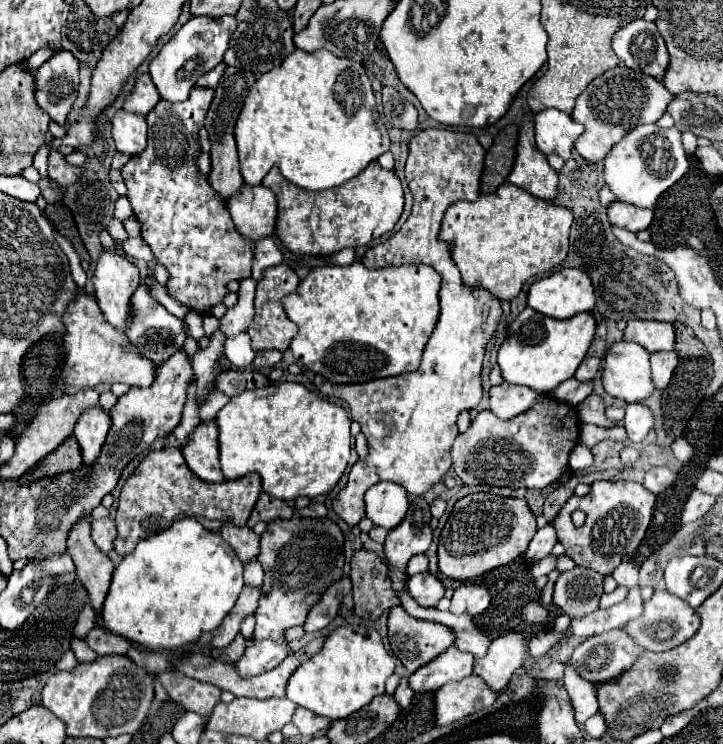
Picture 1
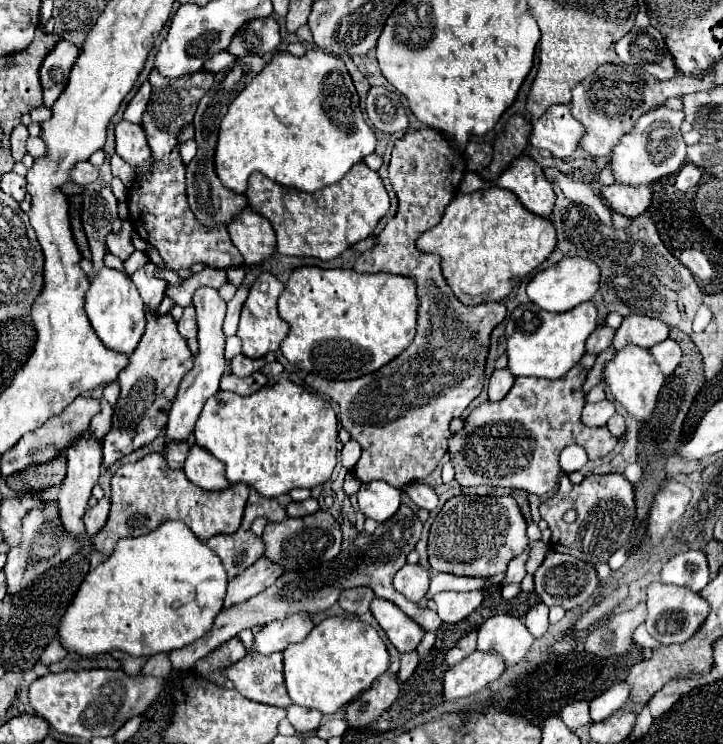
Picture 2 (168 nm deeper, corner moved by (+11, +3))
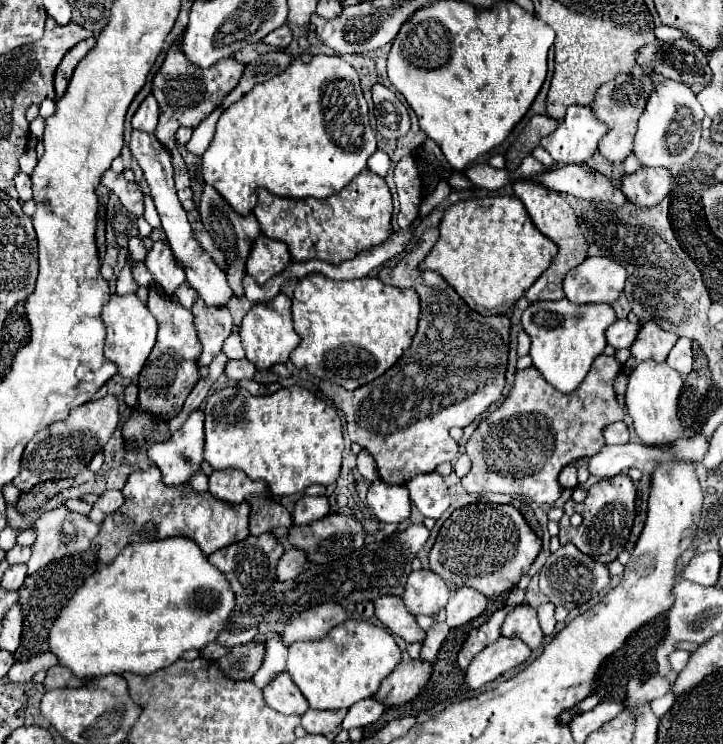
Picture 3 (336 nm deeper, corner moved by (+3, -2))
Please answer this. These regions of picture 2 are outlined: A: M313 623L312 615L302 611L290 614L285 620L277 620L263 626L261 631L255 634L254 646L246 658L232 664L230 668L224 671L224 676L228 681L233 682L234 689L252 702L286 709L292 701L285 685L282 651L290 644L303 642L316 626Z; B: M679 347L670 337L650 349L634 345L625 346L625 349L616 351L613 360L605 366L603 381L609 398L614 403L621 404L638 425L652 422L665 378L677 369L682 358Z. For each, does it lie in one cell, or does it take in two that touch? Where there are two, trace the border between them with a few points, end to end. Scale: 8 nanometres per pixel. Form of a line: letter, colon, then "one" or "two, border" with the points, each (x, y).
A: two, border (250, 651), (264, 654), (274, 651), (281, 652)
B: two, border (650, 349), (650, 354), (665, 377)

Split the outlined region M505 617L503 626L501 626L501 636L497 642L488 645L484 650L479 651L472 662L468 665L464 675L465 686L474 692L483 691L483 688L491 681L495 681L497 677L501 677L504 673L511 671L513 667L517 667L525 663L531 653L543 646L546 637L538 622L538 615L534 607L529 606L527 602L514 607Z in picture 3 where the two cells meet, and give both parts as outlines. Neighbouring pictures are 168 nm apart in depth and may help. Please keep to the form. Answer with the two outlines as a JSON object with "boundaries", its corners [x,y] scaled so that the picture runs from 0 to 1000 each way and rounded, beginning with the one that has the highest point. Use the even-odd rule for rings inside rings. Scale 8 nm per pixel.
{"boundaries":[[[[729,809],[711,817],[698,829],[696,841],[693,841],[693,855],[696,858],[715,858],[728,864],[739,876],[748,871],[755,862],[744,836],[743,821]]],[[[692,855],[687,863],[654,883],[642,907],[643,922],[658,931],[668,929],[671,921],[726,891],[734,878],[734,871],[723,862]]]]}

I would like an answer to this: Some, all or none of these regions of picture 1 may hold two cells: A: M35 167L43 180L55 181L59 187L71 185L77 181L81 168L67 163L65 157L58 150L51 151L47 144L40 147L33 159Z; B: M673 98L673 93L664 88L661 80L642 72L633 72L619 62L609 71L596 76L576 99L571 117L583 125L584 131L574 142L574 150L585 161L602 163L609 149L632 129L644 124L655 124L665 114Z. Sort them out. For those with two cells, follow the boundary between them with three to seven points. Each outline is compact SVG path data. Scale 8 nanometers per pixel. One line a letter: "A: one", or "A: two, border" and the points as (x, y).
A: two, border (50, 149), (46, 157), (47, 178)
B: one

